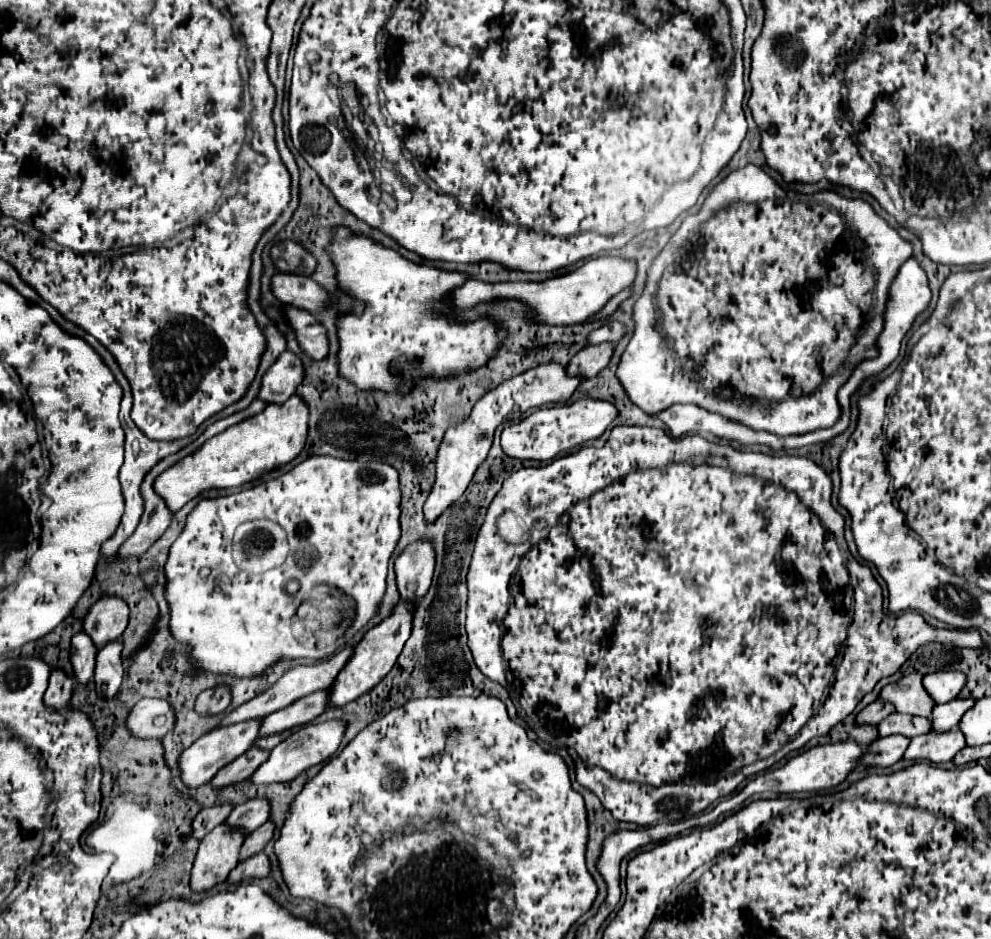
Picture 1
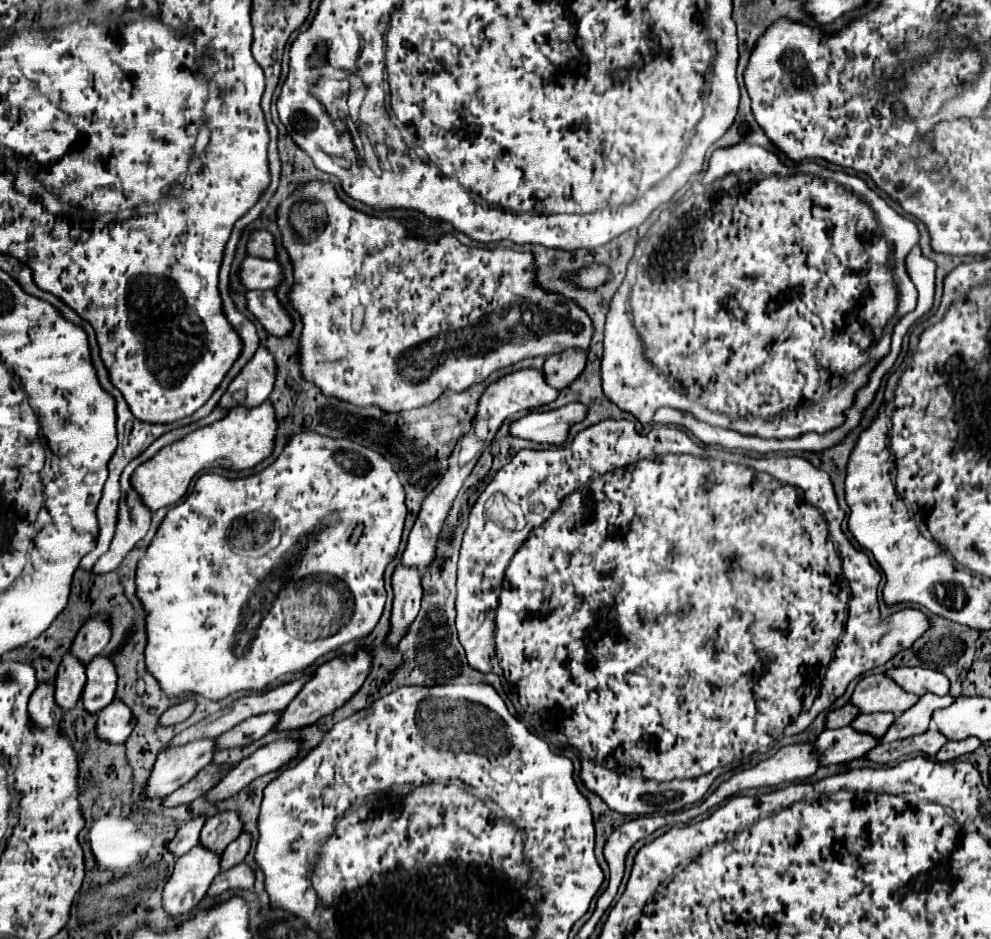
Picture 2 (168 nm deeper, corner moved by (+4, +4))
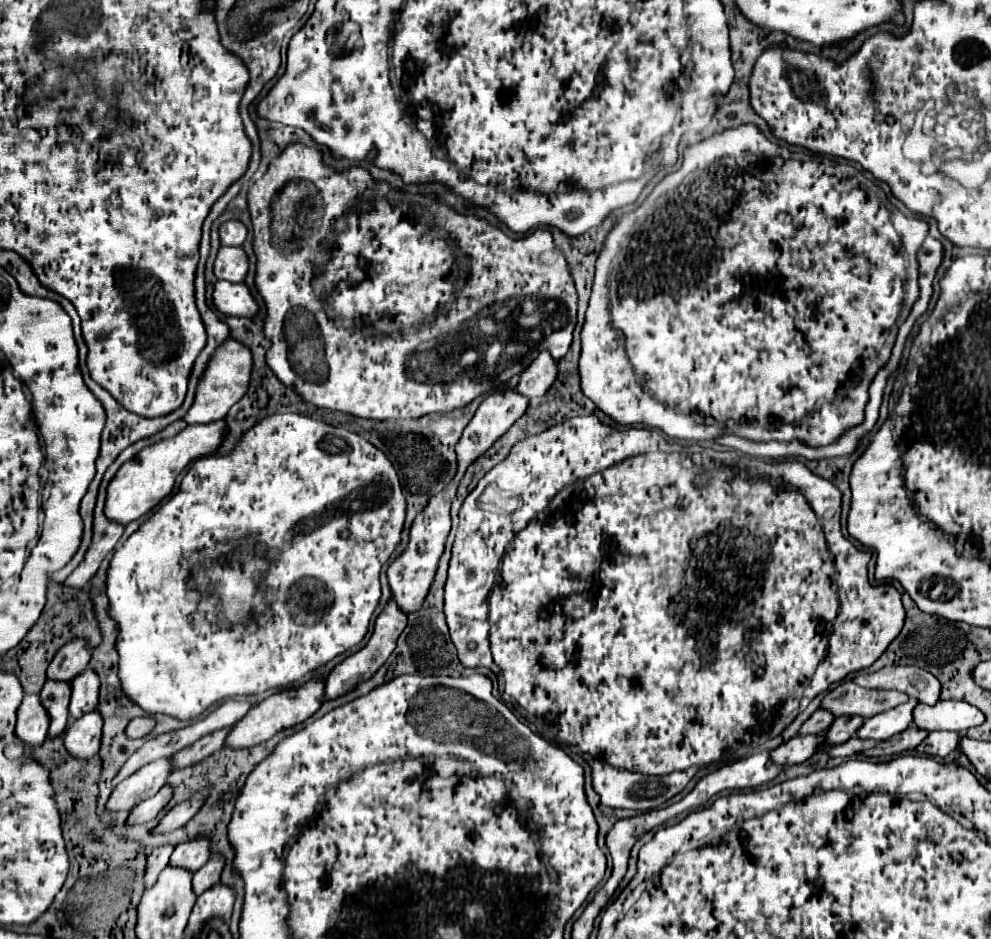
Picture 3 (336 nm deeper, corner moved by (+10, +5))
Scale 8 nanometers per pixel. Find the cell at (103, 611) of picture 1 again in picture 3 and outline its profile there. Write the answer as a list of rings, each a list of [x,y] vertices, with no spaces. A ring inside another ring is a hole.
[[[76,638],[70,640],[68,644],[64,644],[54,660],[48,666],[48,678],[52,680],[72,680],[74,676],[78,676],[80,672],[86,670],[90,662],[90,648],[88,642],[84,638]]]

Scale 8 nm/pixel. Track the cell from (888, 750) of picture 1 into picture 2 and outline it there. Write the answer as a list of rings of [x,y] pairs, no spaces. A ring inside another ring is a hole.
[[[850,727],[842,729],[824,729],[814,741],[814,753],[818,755],[820,765],[846,763],[852,759],[864,757],[872,747],[876,747],[876,737],[866,733],[856,733]]]

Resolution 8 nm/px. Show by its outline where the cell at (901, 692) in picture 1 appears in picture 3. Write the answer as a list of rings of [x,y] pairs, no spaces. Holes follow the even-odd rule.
[[[852,680],[840,682],[832,692],[828,692],[822,700],[822,708],[830,710],[834,716],[862,716],[872,718],[880,712],[896,708],[908,700],[906,694],[898,690],[874,690],[862,688]]]

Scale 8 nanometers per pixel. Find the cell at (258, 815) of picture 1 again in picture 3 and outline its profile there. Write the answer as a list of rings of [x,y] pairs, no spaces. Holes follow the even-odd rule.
[[[208,838],[190,840],[190,842],[176,846],[176,850],[170,856],[170,866],[182,866],[190,872],[196,872],[208,862],[210,854],[212,852],[210,852],[210,840]]]

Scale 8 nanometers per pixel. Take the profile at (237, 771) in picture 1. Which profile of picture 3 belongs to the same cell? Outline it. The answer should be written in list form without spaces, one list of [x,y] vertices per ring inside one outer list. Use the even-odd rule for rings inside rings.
[[[164,786],[156,796],[140,802],[140,804],[132,810],[132,814],[130,814],[130,818],[128,818],[128,824],[144,824],[144,822],[154,820],[154,818],[158,816],[158,812],[166,808],[166,804],[170,802],[170,796],[172,796],[172,794],[174,794],[174,788]]]

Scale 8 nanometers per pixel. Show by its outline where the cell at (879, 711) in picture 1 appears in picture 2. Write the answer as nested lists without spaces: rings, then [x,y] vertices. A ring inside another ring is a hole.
[[[846,703],[840,709],[834,709],[826,715],[826,729],[840,729],[852,723],[852,719],[858,715],[858,709],[854,709],[854,705]]]

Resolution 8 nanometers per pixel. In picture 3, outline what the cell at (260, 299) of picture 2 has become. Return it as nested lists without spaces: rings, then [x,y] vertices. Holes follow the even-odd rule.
[[[216,282],[214,286],[214,304],[220,312],[228,316],[258,316],[258,302],[254,300],[250,288],[246,284],[230,284],[230,282]]]

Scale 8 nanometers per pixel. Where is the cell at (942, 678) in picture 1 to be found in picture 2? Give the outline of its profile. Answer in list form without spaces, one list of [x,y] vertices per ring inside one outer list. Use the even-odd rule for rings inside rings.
[[[896,667],[888,669],[886,677],[892,677],[892,681],[898,681],[898,685],[914,695],[948,695],[948,679],[932,669],[920,669],[920,667]]]

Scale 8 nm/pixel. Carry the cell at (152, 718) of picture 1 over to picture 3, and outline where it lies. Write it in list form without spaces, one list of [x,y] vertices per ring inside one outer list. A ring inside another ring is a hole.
[[[92,710],[86,716],[74,720],[64,736],[66,750],[74,752],[74,756],[84,756],[84,758],[98,754],[102,740],[102,726],[104,726],[104,716],[98,710]]]

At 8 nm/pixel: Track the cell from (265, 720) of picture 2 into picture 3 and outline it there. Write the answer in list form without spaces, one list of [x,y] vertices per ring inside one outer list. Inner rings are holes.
[[[220,728],[220,730],[212,732],[212,734],[202,736],[202,738],[196,740],[194,744],[186,746],[182,752],[176,752],[176,754],[174,754],[174,764],[176,764],[176,768],[184,768],[184,766],[190,766],[190,764],[196,764],[196,762],[208,758],[210,754],[222,750],[228,734],[230,734],[230,728]]]

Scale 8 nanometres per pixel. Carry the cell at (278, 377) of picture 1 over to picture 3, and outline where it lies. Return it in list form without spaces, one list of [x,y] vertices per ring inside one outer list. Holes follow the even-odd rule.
[[[228,340],[222,344],[222,352],[216,352],[214,358],[210,360],[196,392],[196,400],[184,416],[188,424],[210,424],[216,420],[222,420],[230,408],[242,400],[242,396],[248,392],[250,386],[250,376],[252,376],[252,352],[248,346],[244,346],[238,340]]]

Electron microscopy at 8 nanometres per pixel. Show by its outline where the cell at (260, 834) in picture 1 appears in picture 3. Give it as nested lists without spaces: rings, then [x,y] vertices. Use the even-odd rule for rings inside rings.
[[[212,856],[198,872],[194,872],[194,892],[202,894],[204,890],[212,888],[220,880],[224,864],[226,860],[222,856]]]

